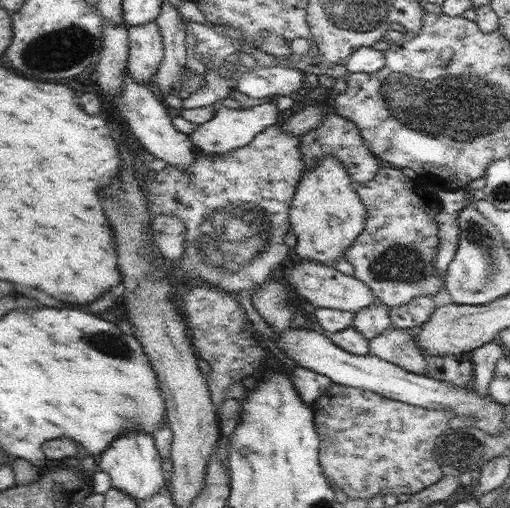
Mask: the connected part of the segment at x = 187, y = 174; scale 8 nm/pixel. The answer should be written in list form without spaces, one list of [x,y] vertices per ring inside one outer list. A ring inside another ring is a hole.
[[[298,99],[294,107],[281,112],[275,124],[256,134],[245,146],[214,155],[206,155],[194,146],[196,157],[185,170],[168,164],[156,172],[155,178],[144,181],[151,200],[149,208],[155,214],[174,214],[184,224],[185,252],[180,269],[201,277],[217,289],[239,293],[259,289],[271,277],[271,272],[289,256],[290,249],[285,243],[285,236],[292,230],[289,222],[291,201],[305,172],[300,136],[288,133],[280,124],[304,105]]]

